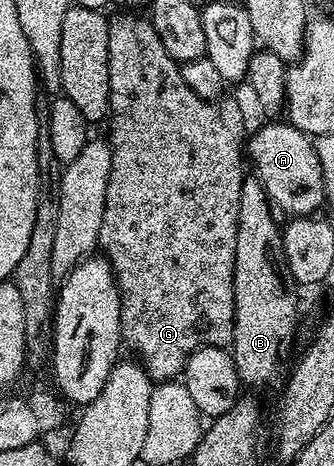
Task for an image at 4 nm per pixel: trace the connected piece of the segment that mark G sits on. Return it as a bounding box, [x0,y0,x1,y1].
[98,16,245,382]

